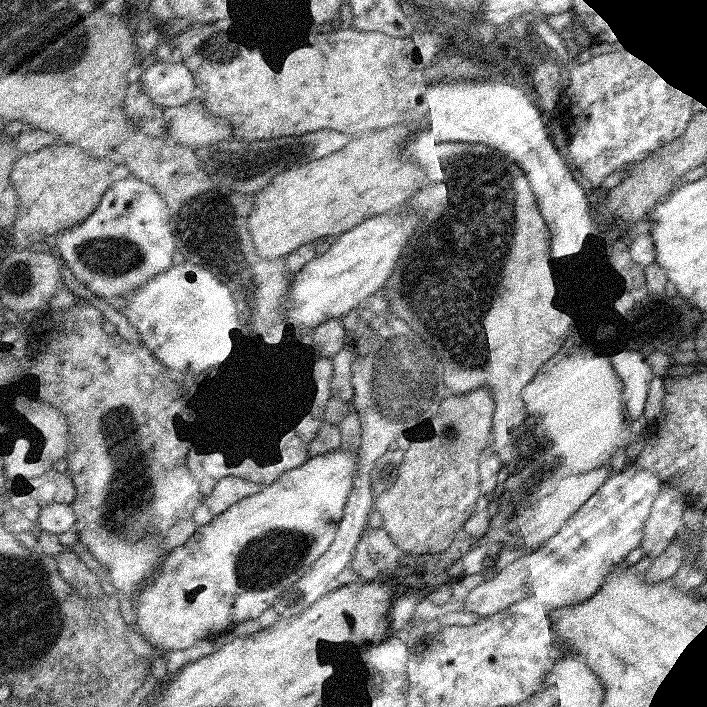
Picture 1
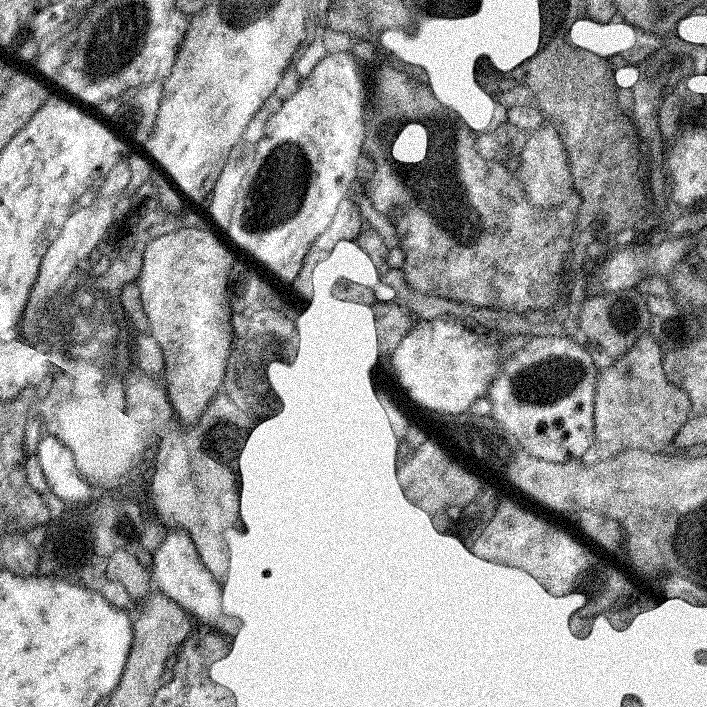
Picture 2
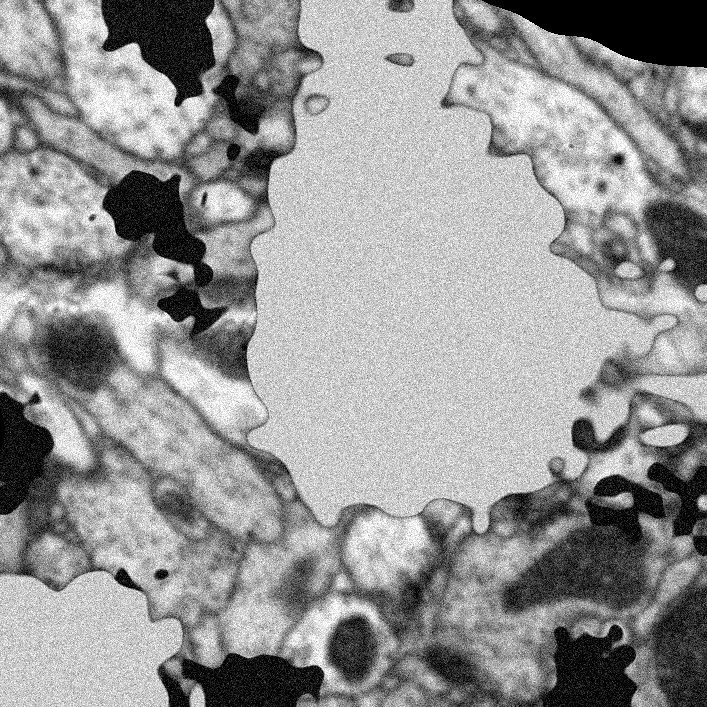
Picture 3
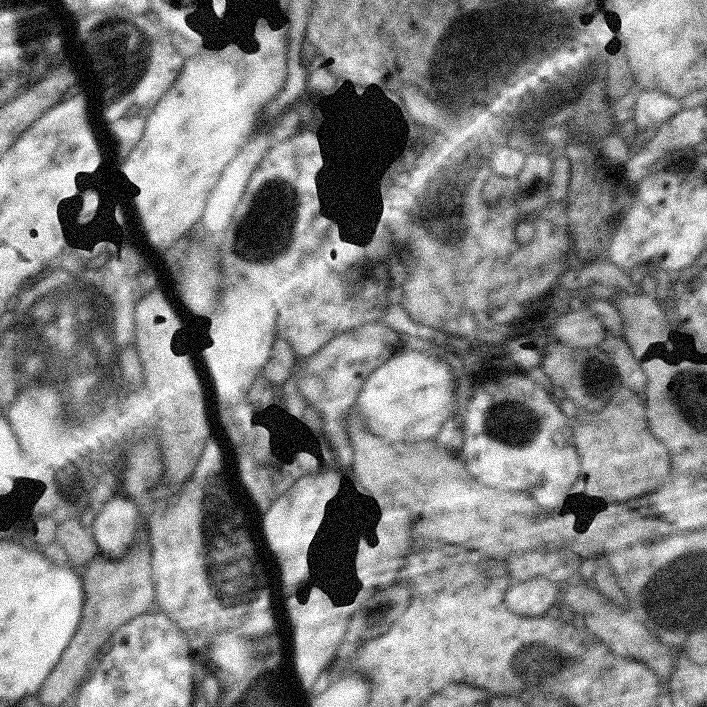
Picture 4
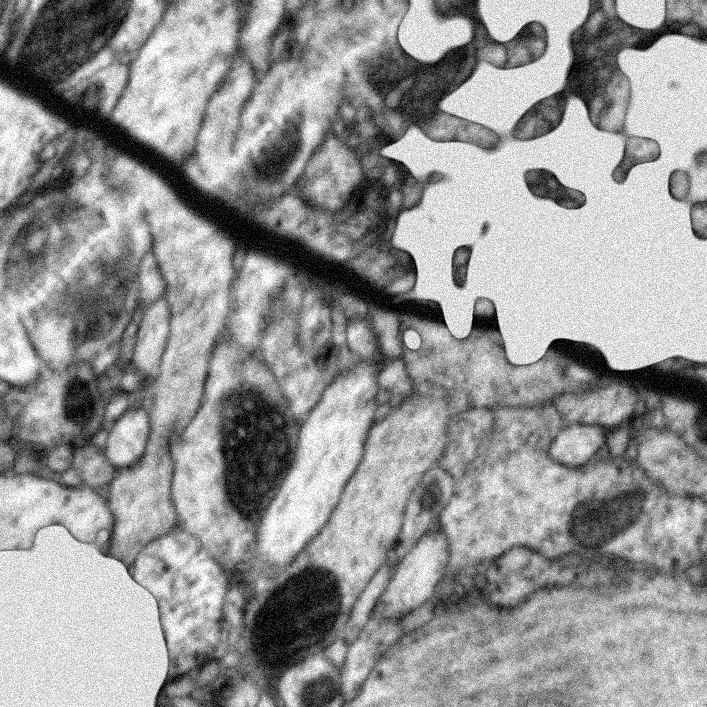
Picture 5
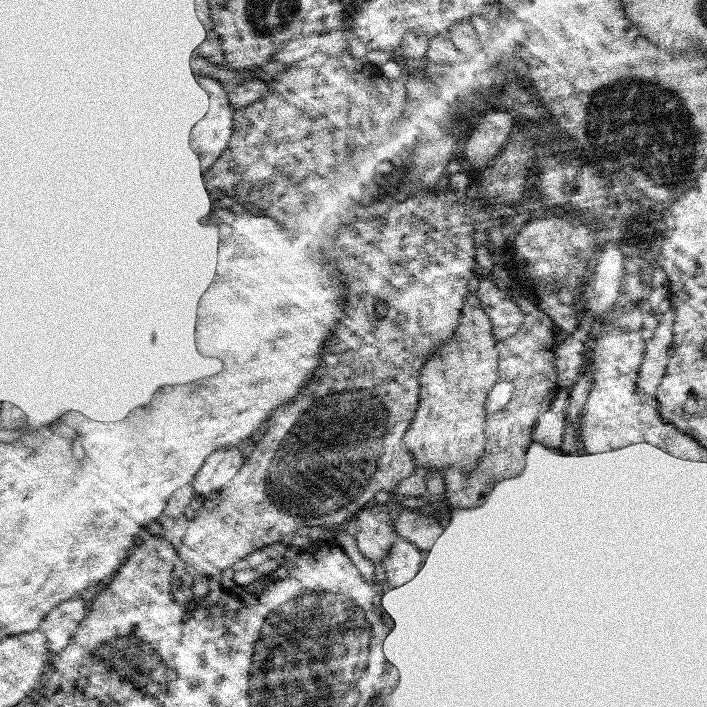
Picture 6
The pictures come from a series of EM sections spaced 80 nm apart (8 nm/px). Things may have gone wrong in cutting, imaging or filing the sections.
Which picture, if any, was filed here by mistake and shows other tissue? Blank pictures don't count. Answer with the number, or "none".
6

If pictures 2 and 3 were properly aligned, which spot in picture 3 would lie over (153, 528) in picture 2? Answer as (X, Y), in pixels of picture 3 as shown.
(246, 190)

